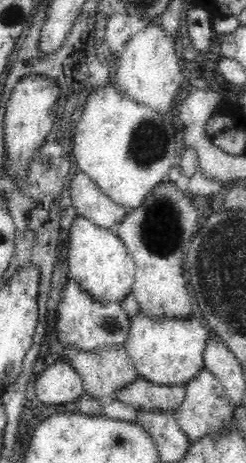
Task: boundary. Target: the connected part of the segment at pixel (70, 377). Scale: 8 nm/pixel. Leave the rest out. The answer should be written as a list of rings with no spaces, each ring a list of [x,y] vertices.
[[[65,358],[53,362],[36,378],[36,394],[45,405],[65,405],[84,392],[81,376]]]

